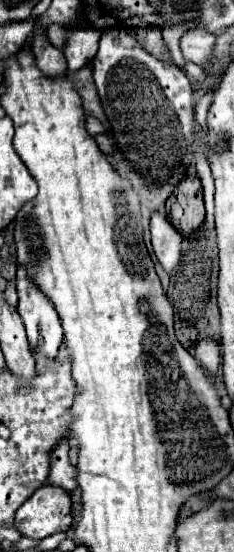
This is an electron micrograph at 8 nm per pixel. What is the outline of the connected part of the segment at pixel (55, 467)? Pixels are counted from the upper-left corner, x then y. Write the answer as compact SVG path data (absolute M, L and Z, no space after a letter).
M59 440L57 446L53 446L53 450L49 452L51 458L51 470L47 476L47 482L51 486L61 486L63 490L73 490L77 488L77 468L69 464L67 458L69 446L65 446L65 440Z

